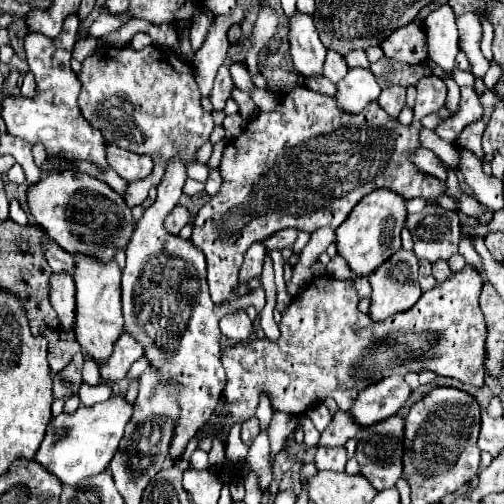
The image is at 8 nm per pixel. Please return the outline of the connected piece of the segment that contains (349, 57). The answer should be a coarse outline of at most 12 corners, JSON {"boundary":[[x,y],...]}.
{"boundary":[[352,50],[344,56],[350,68],[370,66],[362,50]]}

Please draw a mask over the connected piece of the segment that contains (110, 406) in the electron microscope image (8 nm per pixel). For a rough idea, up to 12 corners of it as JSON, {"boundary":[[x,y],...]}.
{"boundary":[[132,406],[56,416],[34,460],[64,484],[108,468]]}

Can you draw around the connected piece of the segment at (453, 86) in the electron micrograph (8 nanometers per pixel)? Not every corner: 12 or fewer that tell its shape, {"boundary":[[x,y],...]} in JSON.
{"boundary":[[452,76],[444,78],[448,86],[446,108],[452,112],[458,110],[460,86]]}

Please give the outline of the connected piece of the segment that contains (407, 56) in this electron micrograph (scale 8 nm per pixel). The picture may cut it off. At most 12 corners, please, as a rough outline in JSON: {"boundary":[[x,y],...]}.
{"boundary":[[406,24],[382,52],[390,60],[416,64],[428,56],[426,34]]}

